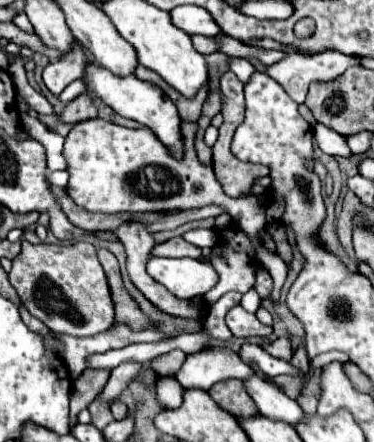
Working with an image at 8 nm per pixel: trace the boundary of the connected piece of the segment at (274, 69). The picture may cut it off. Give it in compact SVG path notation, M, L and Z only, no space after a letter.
M338 51L318 55L286 55L284 61L268 67L268 75L280 83L296 103L304 103L310 83L338 79L350 65L356 63L358 57L348 57Z

